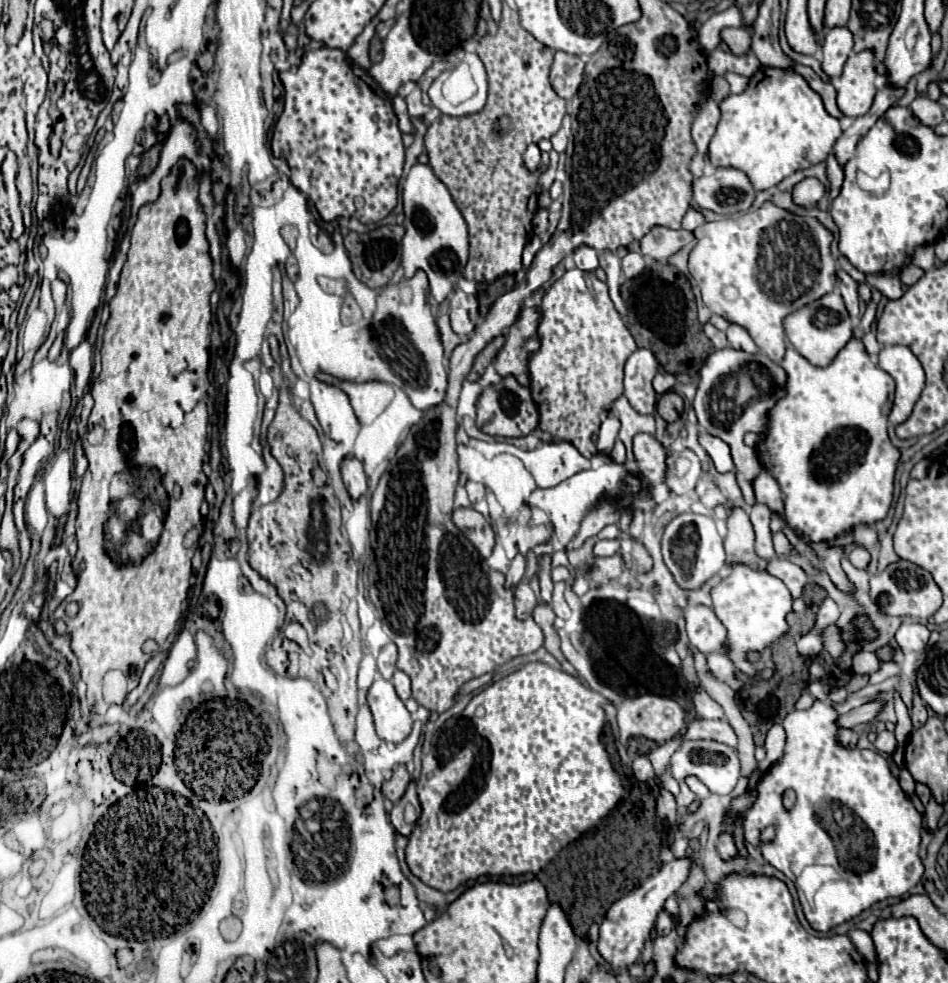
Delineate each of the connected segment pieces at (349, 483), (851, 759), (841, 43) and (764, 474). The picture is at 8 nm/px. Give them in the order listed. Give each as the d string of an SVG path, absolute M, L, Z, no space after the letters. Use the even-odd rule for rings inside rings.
M349 457L343 461L343 483L351 495L351 499L359 499L367 493L367 475L363 471L361 461L357 461L355 457Z
M813 701L813 707L807 711L793 711L785 717L783 727L787 733L787 745L783 757L761 777L755 791L757 797L747 811L743 821L743 837L753 845L759 845L759 833L763 825L775 827L775 839L767 845L761 845L763 859L779 869L785 877L795 879L803 871L803 867L811 863L831 865L835 867L843 881L833 887L821 887L815 895L815 907L807 907L803 903L805 917L815 931L831 931L833 927L857 917L861 911L869 909L873 903L883 901L887 897L901 897L909 889L913 889L921 875L923 863L919 859L919 843L921 843L921 817L915 811L911 799L899 787L897 777L891 773L887 759L883 759L877 751L871 749L847 749L839 743L839 725L837 711L827 701ZM793 789L797 793L797 803L791 811L781 807L781 795ZM835 845L847 845L847 867L841 865L839 853Z
M831 27L825 31L823 47L821 47L821 67L829 77L839 77L843 73L843 65L853 51L853 33L847 27Z
M761 469L759 475L751 481L751 485L759 503L765 503L771 511L783 513L783 495L779 491L779 485L775 483L775 477L769 471Z

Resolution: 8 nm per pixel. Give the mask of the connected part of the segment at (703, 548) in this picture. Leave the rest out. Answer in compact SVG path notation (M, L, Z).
M681 513L665 527L661 551L663 551L663 561L671 571L673 579L685 591L701 589L725 565L723 539L717 533L715 521L711 517L697 515L697 513Z

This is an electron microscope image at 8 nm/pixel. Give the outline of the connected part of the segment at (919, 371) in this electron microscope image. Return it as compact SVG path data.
M903 345L883 347L879 353L879 367L887 371L897 383L889 421L893 425L899 425L909 417L915 401L925 387L925 371L911 349Z

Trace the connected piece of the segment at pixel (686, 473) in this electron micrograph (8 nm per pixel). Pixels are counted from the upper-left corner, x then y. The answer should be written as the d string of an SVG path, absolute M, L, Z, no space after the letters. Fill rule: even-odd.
M685 449L681 455L677 455L669 467L669 475L667 475L667 485L673 493L677 495L687 495L695 489L699 477L701 477L701 461L699 457Z

